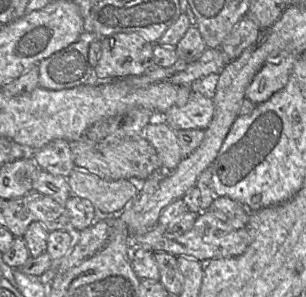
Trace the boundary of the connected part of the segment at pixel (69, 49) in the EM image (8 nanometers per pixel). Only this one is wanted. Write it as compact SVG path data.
M83 32L76 42L42 60L38 64L39 86L48 90L63 90L84 83L96 85L96 72L89 63L89 47L101 38L104 37Z

